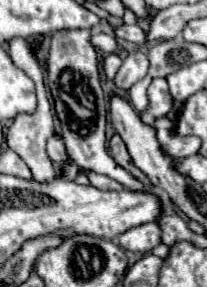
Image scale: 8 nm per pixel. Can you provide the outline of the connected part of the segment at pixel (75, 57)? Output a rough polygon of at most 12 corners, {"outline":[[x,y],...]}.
{"outline":[[58,30],[48,86],[78,166],[158,196],[106,150],[106,98],[90,30]]}

